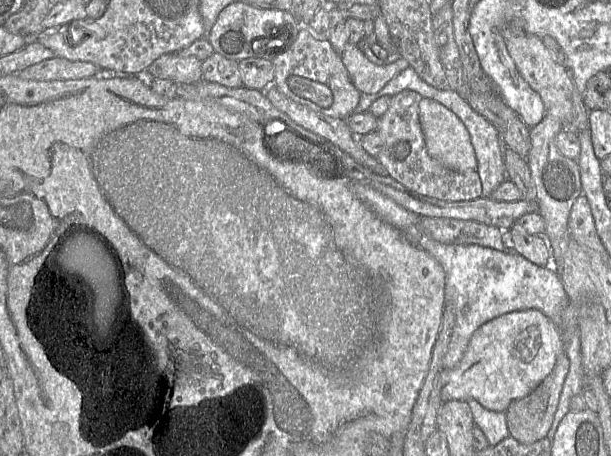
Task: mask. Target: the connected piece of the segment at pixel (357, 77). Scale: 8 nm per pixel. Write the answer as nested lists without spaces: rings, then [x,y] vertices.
[[[348,43],[341,59],[355,87],[364,94],[380,91],[393,77],[409,67],[404,58],[388,64],[372,63],[356,44]]]

